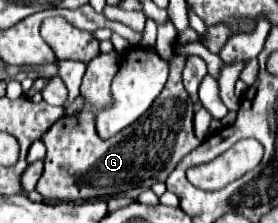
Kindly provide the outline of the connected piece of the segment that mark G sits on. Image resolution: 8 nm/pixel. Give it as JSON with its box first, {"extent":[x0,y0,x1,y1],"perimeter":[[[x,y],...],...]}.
{"extent":[36,21,200,201],"perimeter":[[[168,21],[166,25],[158,25],[158,43],[156,51],[168,61],[170,75],[166,87],[156,97],[148,113],[130,125],[116,137],[104,141],[98,137],[95,127],[95,115],[100,109],[112,104],[110,81],[118,71],[120,57],[118,53],[100,53],[88,63],[86,75],[82,79],[80,95],[86,99],[83,110],[77,114],[66,115],[58,119],[44,135],[44,145],[48,147],[44,173],[36,185],[36,191],[44,199],[60,199],[60,201],[86,201],[96,197],[110,197],[114,193],[122,193],[134,187],[150,187],[154,183],[164,183],[166,177],[176,169],[184,155],[194,151],[200,141],[194,135],[194,109],[190,95],[182,85],[182,67],[184,59],[172,51],[170,41],[176,39],[176,29]]]}

